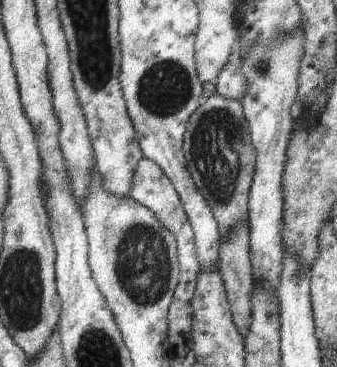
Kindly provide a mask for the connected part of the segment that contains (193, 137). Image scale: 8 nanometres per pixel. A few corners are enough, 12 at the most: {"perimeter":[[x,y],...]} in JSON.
{"perimeter":[[212,94],[184,136],[221,242],[250,220],[257,149],[241,101]]}

